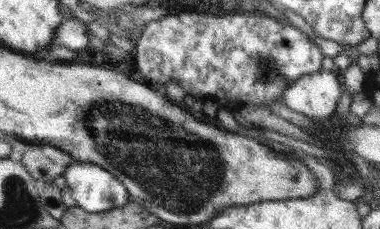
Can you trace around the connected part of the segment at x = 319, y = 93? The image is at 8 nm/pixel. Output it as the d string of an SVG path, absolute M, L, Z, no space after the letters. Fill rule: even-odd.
M322 69L290 83L282 93L281 101L292 111L322 122L334 113L342 97L343 87L340 77L333 71Z

